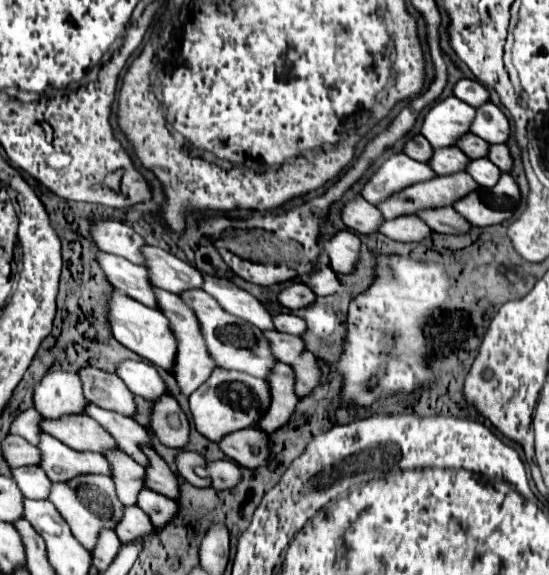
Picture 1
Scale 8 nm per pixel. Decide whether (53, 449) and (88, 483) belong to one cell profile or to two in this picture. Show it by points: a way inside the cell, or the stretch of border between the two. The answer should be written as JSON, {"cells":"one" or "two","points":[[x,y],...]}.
{"cells":"two","points":[[51,482],[67,482],[68,480],[75,478],[77,475],[87,473],[105,474],[106,476],[111,476]]}

